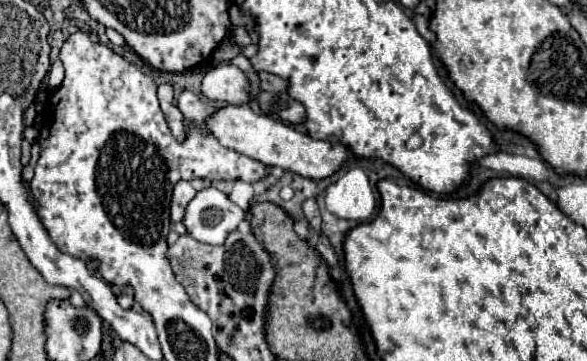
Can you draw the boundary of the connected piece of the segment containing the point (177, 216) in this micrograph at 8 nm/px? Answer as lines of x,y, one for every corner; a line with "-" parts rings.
179,180
173,188
173,198
171,198
171,222
181,222
183,220
183,210
187,206
187,202
191,202
191,198
197,194
197,190
193,188
191,182
187,180

